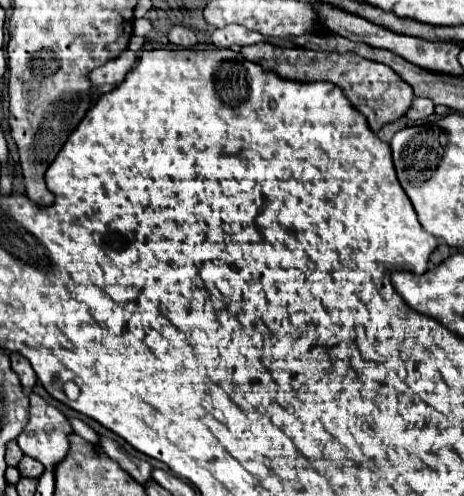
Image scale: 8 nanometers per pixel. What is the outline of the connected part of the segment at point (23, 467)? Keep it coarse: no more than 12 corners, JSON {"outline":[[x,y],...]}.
{"outline":[[32,457],[18,463],[22,477],[40,477],[44,465]]}

